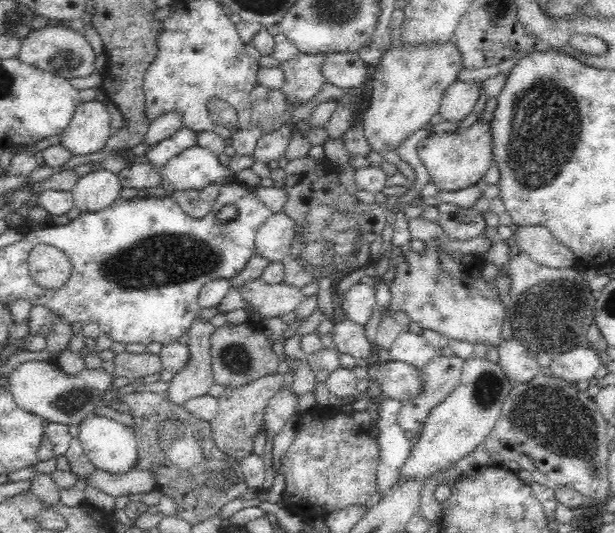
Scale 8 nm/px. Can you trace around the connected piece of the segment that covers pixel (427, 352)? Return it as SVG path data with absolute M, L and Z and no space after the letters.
M405 329L389 345L385 358L392 361L403 361L416 368L422 368L433 357L437 356L436 350L423 335L410 333Z

